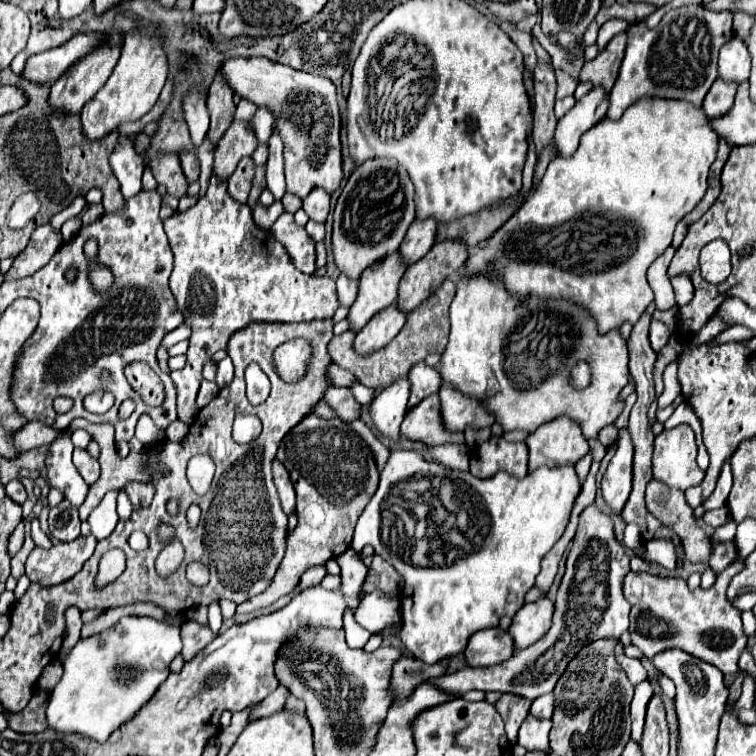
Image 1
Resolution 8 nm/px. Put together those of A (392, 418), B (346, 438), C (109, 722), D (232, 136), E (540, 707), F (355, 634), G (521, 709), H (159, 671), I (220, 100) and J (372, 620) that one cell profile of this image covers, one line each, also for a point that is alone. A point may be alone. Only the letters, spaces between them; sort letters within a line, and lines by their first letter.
A
B
C H
D
E
F
G
I
J

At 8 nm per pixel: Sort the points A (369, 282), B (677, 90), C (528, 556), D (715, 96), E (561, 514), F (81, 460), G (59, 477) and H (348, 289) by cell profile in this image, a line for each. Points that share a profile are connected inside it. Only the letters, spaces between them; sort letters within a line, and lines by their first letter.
A
B
C E
D
F
G
H

